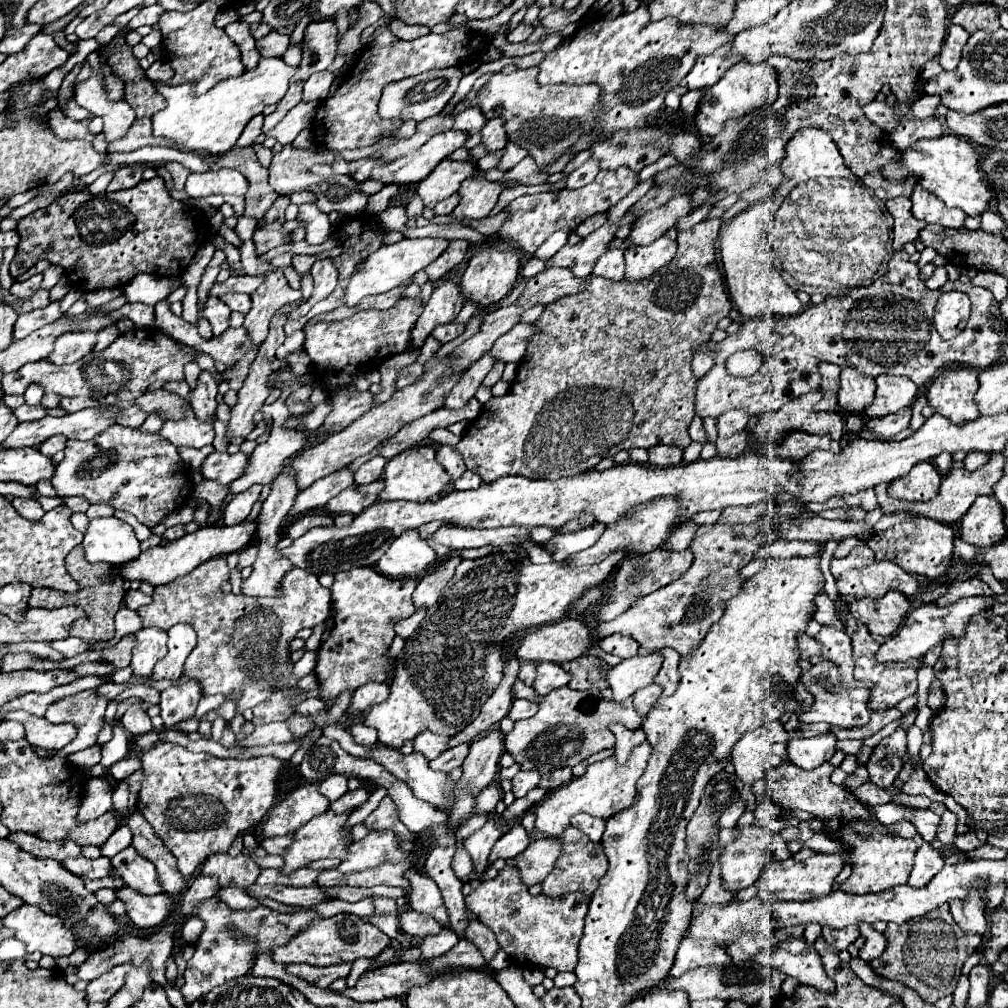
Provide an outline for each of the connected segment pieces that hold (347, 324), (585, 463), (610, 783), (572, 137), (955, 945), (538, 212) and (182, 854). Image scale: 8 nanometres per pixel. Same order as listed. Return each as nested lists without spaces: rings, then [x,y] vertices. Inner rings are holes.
[[[400,299],[392,309],[388,311],[360,311],[352,315],[350,319],[342,321],[330,321],[330,323],[314,323],[306,325],[304,333],[304,349],[312,359],[312,365],[318,371],[318,379],[326,383],[328,397],[334,401],[334,409],[328,415],[326,423],[320,429],[334,429],[342,431],[348,427],[354,419],[358,419],[362,413],[366,413],[372,407],[372,393],[360,393],[352,387],[354,377],[360,375],[360,371],[366,371],[368,367],[376,367],[378,363],[386,361],[388,357],[402,353],[410,347],[410,333],[424,309],[424,303],[416,299]],[[344,393],[354,393],[354,397],[348,397]]]
[[[712,219],[678,233],[676,257],[648,279],[642,279],[642,283],[612,283],[590,275],[590,287],[586,287],[586,291],[566,295],[566,299],[546,305],[540,319],[534,323],[538,331],[518,363],[510,393],[490,397],[482,415],[456,445],[466,469],[476,471],[484,483],[492,483],[504,475],[560,479],[590,471],[600,459],[612,457],[622,449],[648,449],[660,443],[686,449],[686,445],[692,443],[688,427],[696,415],[696,377],[690,369],[692,349],[706,343],[716,323],[728,317],[732,309],[724,291],[724,279],[718,265],[714,265],[718,231],[720,219]]]
[[[644,741],[642,745],[634,747],[626,765],[620,765],[616,761],[616,757],[588,765],[586,773],[582,777],[576,777],[570,783],[562,785],[560,789],[552,791],[536,807],[536,829],[540,833],[544,833],[546,837],[558,837],[570,825],[570,817],[576,813],[588,813],[592,817],[610,819],[614,813],[628,809],[636,797],[636,781],[644,773],[650,753],[652,753],[652,745],[648,741]]]
[[[538,67],[514,71],[508,75],[494,73],[492,79],[478,93],[478,107],[482,109],[486,119],[494,119],[494,117],[506,119],[508,139],[528,149],[530,155],[536,159],[536,163],[540,167],[546,167],[550,163],[556,163],[566,153],[566,147],[578,141],[578,135],[582,135],[582,131],[590,131],[590,123],[594,123],[594,119],[598,119],[598,115],[602,113],[602,103],[600,103],[602,89],[598,85],[564,85],[564,83],[542,87],[536,81],[536,75],[538,75]]]
[[[948,903],[902,925],[888,923],[884,937],[888,939],[888,949],[882,953],[882,957],[872,961],[872,969],[886,979],[902,981],[906,987],[914,989],[926,1003],[936,1003],[940,997],[954,991],[960,969],[968,959],[968,949],[970,953],[974,953],[982,943],[982,935],[960,931],[948,911]]]
[[[620,167],[614,171],[600,171],[598,177],[582,187],[582,189],[562,189],[558,193],[538,193],[538,195],[524,195],[514,199],[504,211],[508,213],[508,219],[498,229],[498,237],[508,243],[514,249],[520,249],[524,253],[534,253],[544,239],[548,239],[556,231],[572,233],[582,221],[596,213],[604,213],[610,205],[616,205],[620,199],[624,199],[636,185],[638,185],[638,173],[630,171],[628,167]]]
[[[160,743],[142,755],[144,779],[138,791],[138,809],[176,857],[178,871],[190,877],[202,861],[206,861],[210,855],[226,853],[238,833],[244,833],[262,821],[262,817],[274,805],[276,777],[280,769],[282,761],[276,757],[256,757],[246,761],[218,759],[208,753],[190,753],[174,743]]]

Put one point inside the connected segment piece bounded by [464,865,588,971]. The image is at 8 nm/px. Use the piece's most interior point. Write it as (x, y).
(545, 931)

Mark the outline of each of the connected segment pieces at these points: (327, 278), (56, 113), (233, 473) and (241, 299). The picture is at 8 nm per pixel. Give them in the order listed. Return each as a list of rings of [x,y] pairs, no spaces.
[[[332,259],[316,261],[310,273],[312,273],[312,279],[314,279],[312,297],[310,297],[306,303],[302,303],[302,305],[296,309],[296,313],[292,311],[288,319],[296,319],[296,317],[306,315],[306,311],[310,311],[310,307],[312,307],[314,303],[318,303],[318,301],[326,299],[326,297],[334,291],[336,283],[338,283],[338,271],[336,271],[336,267],[334,267]]]
[[[54,109],[50,113],[50,129],[54,131],[54,135],[58,139],[84,139],[92,143],[94,135],[88,131],[88,123],[82,121],[74,121],[70,117],[66,117],[60,109]]]
[[[214,451],[204,459],[200,473],[204,479],[214,479],[222,485],[228,485],[230,481],[238,479],[244,473],[246,461],[248,461],[248,457],[242,453],[228,455],[228,453],[216,453]]]
[[[226,293],[220,297],[232,311],[238,311],[242,315],[246,315],[250,311],[250,295],[244,293]]]

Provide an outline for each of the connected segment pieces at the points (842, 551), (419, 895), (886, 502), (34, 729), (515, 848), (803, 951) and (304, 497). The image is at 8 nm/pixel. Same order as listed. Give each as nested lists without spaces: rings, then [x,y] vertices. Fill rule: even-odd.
[[[848,537],[848,539],[840,541],[840,543],[838,543],[838,547],[836,547],[836,551],[834,551],[834,557],[836,557],[836,559],[846,557],[846,555],[852,551],[852,547],[856,547],[856,545],[858,545],[858,539],[852,539],[852,537]]]
[[[414,867],[414,871],[410,871],[408,903],[414,911],[428,913],[434,919],[438,919],[444,927],[448,927],[448,919],[446,919],[448,913],[446,913],[438,885],[430,877],[426,877],[424,873],[418,873],[416,867]]]
[[[992,453],[990,461],[988,461],[984,467],[980,467],[980,469],[976,469],[976,471],[972,471],[972,473],[966,471],[966,469],[954,469],[954,471],[950,471],[950,473],[944,477],[936,499],[922,501],[922,503],[910,503],[910,501],[904,501],[904,499],[892,499],[892,497],[886,493],[886,489],[888,489],[886,483],[874,487],[874,493],[876,493],[876,497],[878,497],[878,503],[880,503],[880,509],[882,509],[884,515],[892,515],[892,513],[896,513],[896,511],[908,511],[908,513],[914,515],[914,517],[922,515],[922,517],[928,517],[928,519],[934,519],[934,521],[952,525],[952,523],[958,523],[958,521],[966,515],[966,511],[970,509],[970,505],[974,503],[976,497],[980,497],[980,495],[994,495],[992,487],[1000,481],[1000,477],[1002,477],[1002,467],[1004,467],[1004,457],[1002,457],[1002,453]]]
[[[10,711],[10,713],[6,713],[4,719],[20,721],[26,727],[26,741],[30,745],[46,749],[46,751],[58,751],[58,749],[66,747],[76,735],[76,727],[72,723],[54,725],[54,723],[46,721],[44,717],[38,719],[24,711]]]
[[[516,823],[506,835],[502,835],[502,839],[498,839],[498,843],[494,845],[492,853],[490,853],[490,863],[494,863],[496,859],[512,859],[516,855],[520,855],[526,847],[530,845],[530,837],[526,833],[526,829]]]
[[[788,937],[786,941],[780,941],[778,949],[762,951],[754,957],[754,961],[780,969],[784,975],[794,977],[800,985],[834,993],[834,981],[824,973],[814,945],[808,945],[802,937]]]
[[[342,467],[340,471],[334,471],[318,479],[314,485],[302,489],[296,495],[290,515],[300,515],[300,513],[306,513],[308,509],[324,507],[332,497],[336,497],[340,491],[344,491],[352,483],[354,483],[354,471],[350,471],[350,467]]]

